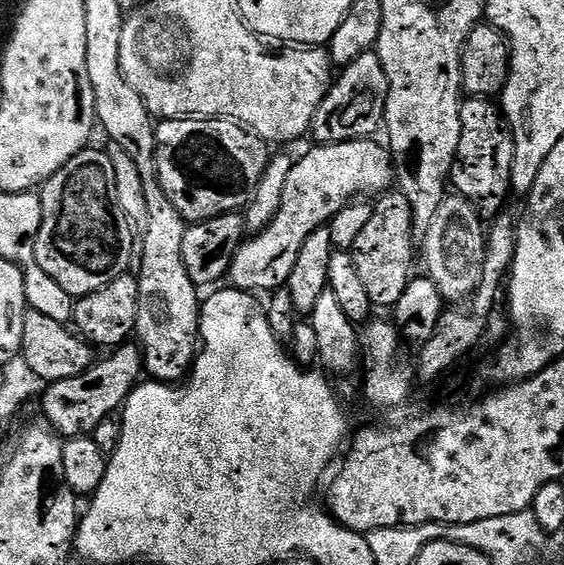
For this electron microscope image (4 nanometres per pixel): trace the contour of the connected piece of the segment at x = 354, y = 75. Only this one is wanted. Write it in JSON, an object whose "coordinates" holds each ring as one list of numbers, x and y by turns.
{"coordinates":[[371,50,360,54,338,73,331,83,330,93,326,95,324,102,320,102,320,110,316,110,312,129,315,145,373,137,373,132,383,127,386,118,388,74,384,74,384,66,377,51]]}

